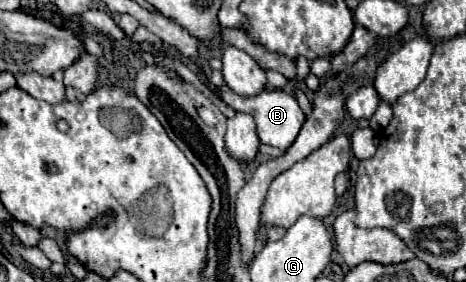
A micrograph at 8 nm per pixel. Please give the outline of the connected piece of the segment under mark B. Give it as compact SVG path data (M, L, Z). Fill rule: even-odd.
M222 85L222 87L218 87L218 89L220 89L220 97L222 97L234 111L246 111L246 113L252 113L252 115L254 115L254 119L256 119L256 131L258 131L258 137L260 137L262 143L272 145L272 147L278 147L278 149L282 149L282 151L288 149L288 147L294 143L294 139L296 139L296 135L298 135L298 131L300 131L300 127L302 127L302 123L304 123L304 113L302 113L302 109L298 107L298 101L296 101L294 95L290 95L290 93L282 91L282 89L274 89L274 91L264 89L264 91L260 91L258 95L240 97L240 95L234 93L232 89L228 89L226 85Z

